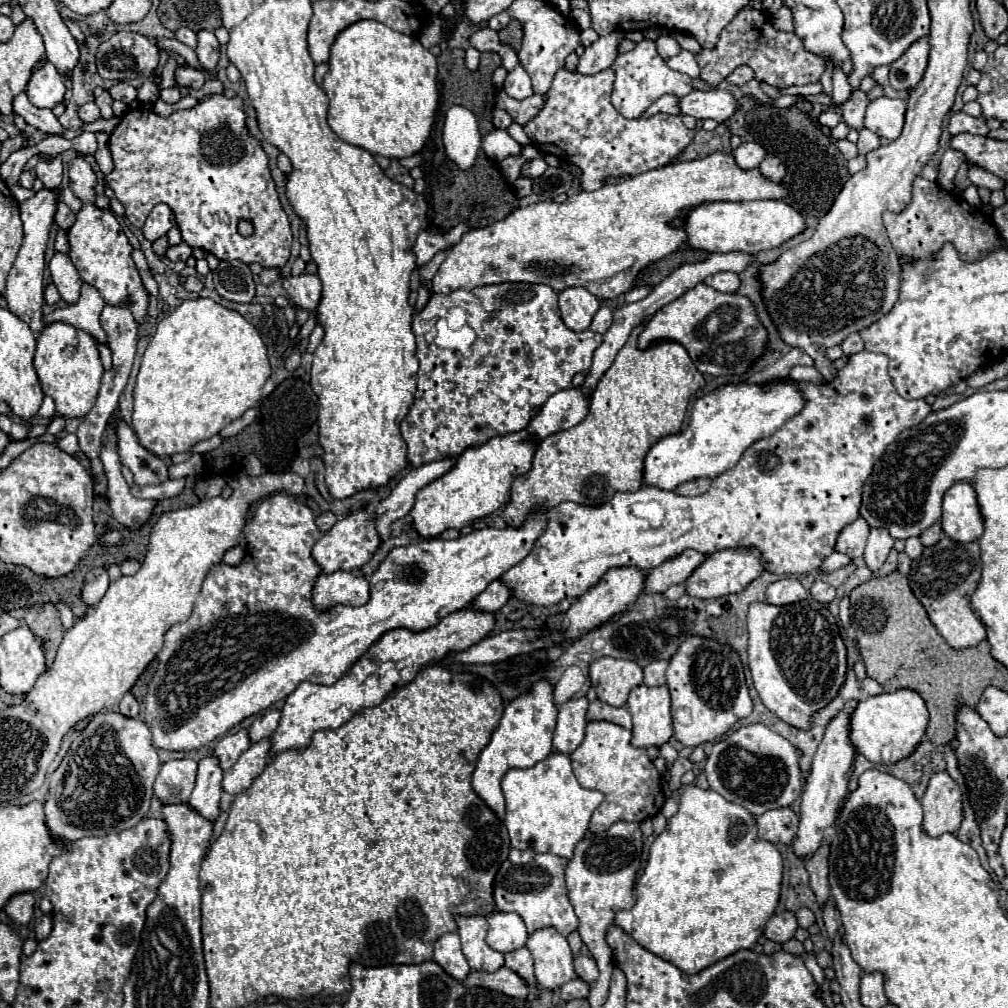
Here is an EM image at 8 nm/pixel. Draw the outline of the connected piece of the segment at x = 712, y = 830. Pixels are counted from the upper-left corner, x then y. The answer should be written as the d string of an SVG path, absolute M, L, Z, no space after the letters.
M688 785L680 797L678 813L668 819L666 831L650 847L648 865L636 883L636 905L628 911L618 911L614 923L650 953L694 975L740 949L750 949L758 941L766 921L776 911L780 883L782 855L774 843L758 839L756 817L712 789Z

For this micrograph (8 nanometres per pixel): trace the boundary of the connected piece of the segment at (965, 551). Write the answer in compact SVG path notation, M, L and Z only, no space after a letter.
M942 537L936 545L926 547L922 557L912 561L912 569L908 575L910 587L928 611L928 617L938 633L954 649L976 647L980 641L986 639L984 625L970 609L970 597L980 583L980 571L980 545L976 541L956 543L950 537Z

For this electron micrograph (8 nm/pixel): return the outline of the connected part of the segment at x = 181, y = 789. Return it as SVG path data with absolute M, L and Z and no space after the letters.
M178 759L162 763L160 775L154 783L154 793L164 805L188 803L190 793L194 789L198 763L192 759Z

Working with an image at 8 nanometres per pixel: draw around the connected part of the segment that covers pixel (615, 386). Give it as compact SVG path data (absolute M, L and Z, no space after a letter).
M642 325L630 333L626 345L618 351L614 363L598 381L596 391L590 397L586 419L576 427L560 431L554 437L550 435L538 443L532 459L532 469L516 477L512 483L510 503L502 513L508 525L520 527L536 505L554 507L562 501L574 501L580 505L596 507L606 503L618 491L638 491L642 485L642 463L648 449L658 439L680 431L690 399L706 387L704 375L698 373L686 349L682 349L682 345L676 341L658 341L658 345L650 345L650 349L638 349L638 333L642 333Z

